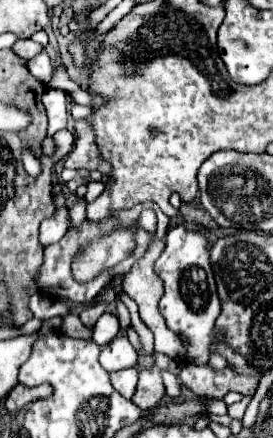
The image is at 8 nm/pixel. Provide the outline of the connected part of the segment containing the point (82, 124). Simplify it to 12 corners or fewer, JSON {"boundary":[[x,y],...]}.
{"boundary":[[88,119],[74,123],[76,141],[64,165],[96,169],[107,176],[111,165],[100,157]]}

